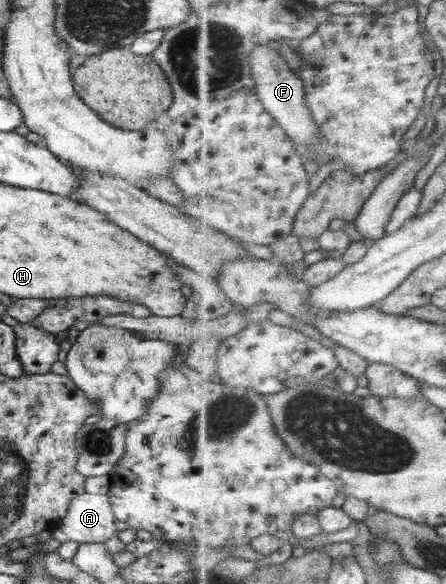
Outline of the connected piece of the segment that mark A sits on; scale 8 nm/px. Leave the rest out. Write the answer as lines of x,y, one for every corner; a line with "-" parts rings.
84,492
74,497
67,513
52,529
52,538
56,538
61,543
69,540
78,543
103,543
119,532
116,529
116,525
114,525
114,520
116,519
108,495
102,496
102,494
88,494

